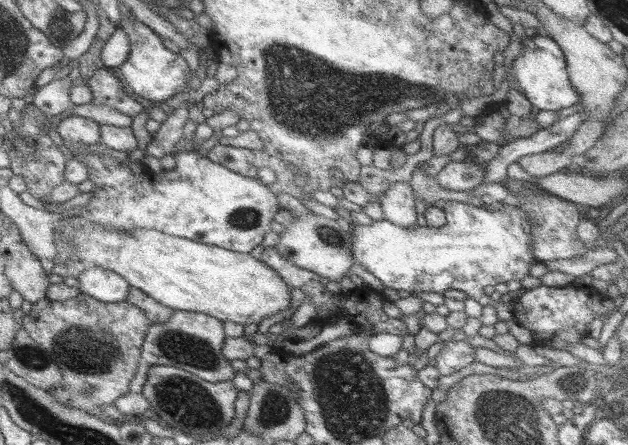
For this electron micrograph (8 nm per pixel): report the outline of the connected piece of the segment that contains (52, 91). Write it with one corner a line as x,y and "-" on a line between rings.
68,76
53,79
48,84
38,88
35,97
33,97
33,106
41,110
48,119
56,118
57,115
73,106
70,90
76,83
75,80
72,81

